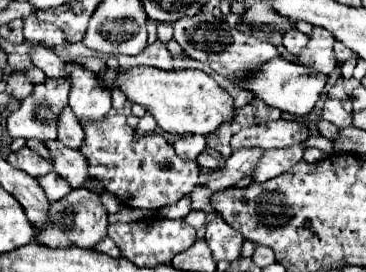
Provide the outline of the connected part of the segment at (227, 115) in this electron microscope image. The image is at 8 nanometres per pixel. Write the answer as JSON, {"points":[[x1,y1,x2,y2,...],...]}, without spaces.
{"points":[[139,65,127,71,105,69,99,73,99,77,109,89,119,87,129,101,141,105,155,117,163,131,173,135,209,135,215,133,221,123,233,117,233,97,203,71,163,71,157,67]]}

